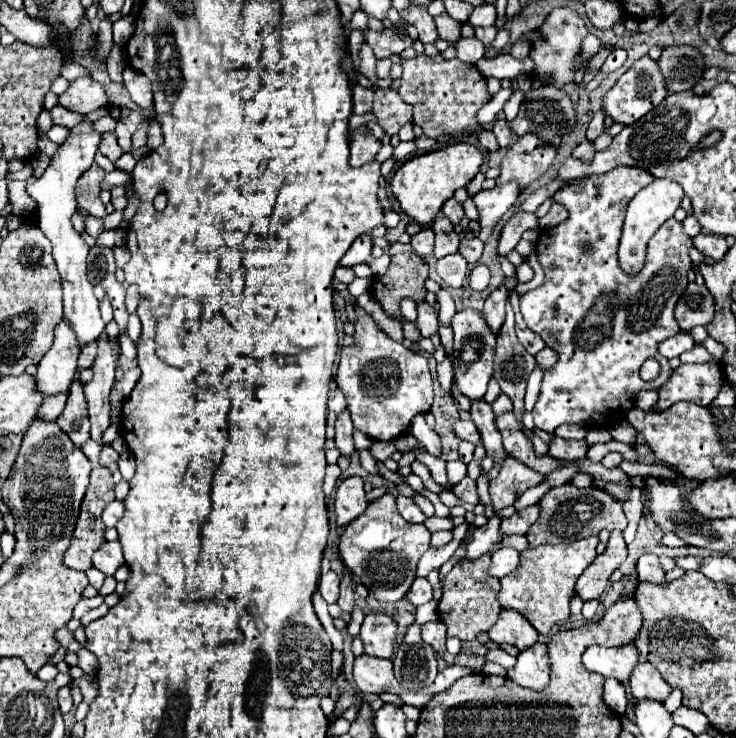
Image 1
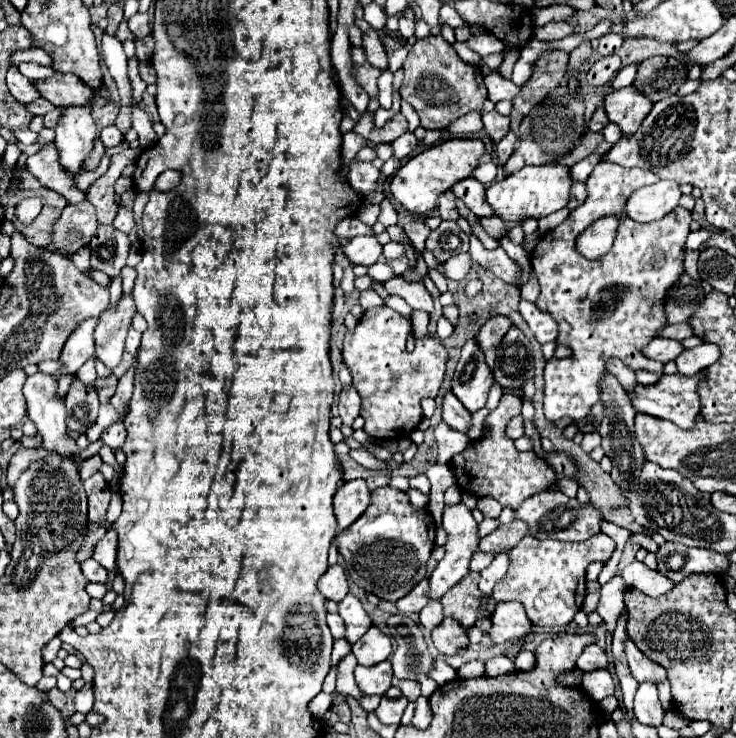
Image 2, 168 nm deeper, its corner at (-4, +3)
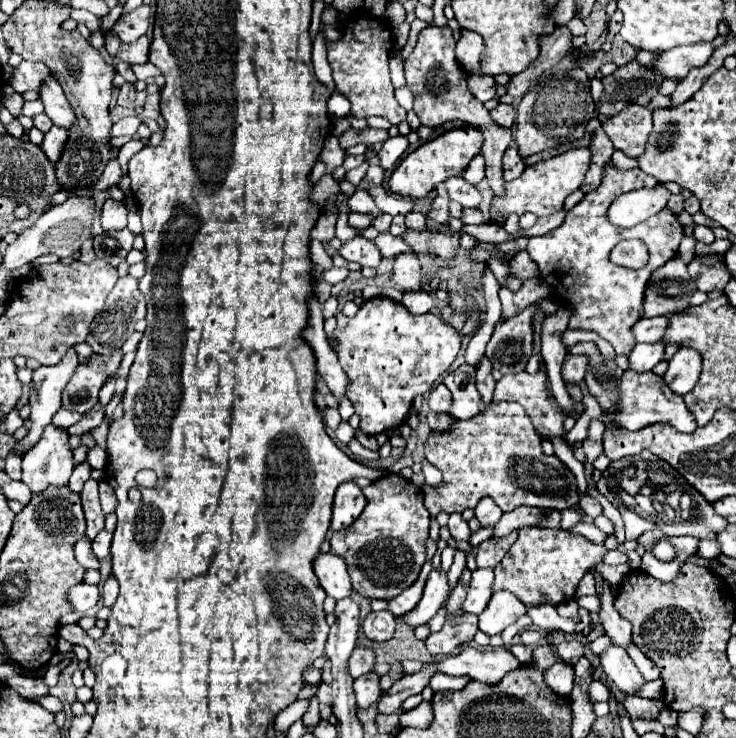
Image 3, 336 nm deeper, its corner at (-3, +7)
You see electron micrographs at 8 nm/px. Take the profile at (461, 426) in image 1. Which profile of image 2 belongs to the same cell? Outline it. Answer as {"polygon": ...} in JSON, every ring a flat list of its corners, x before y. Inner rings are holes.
{"polygon":[[448,391,444,395,444,403,442,403,442,419,444,423,448,423,450,427,458,429,458,431,468,431,470,427,470,411,466,411,466,407,462,407,462,403,458,403,458,399]]}

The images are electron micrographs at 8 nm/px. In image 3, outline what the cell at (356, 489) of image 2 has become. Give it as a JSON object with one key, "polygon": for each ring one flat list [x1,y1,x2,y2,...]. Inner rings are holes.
{"polygon":[[355,481,341,483,335,493,331,529,333,531,347,529,359,517,363,507,365,507,365,495,363,495,361,487]]}

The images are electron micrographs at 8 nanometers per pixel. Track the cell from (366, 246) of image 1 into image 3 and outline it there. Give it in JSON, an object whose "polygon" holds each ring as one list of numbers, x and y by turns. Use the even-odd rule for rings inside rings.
{"polygon":[[357,235,355,239,347,241,341,245,339,253,347,259,347,261,355,261,361,267,369,265,369,267,377,267,381,263,381,253,377,249,377,245,361,235]]}

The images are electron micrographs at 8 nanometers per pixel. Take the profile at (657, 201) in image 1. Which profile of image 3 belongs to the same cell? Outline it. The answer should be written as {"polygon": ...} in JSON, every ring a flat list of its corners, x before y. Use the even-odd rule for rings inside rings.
{"polygon":[[655,185,651,189,635,189,619,195,609,211,609,223,617,227,633,227,637,223,647,221,655,213,659,213,671,197,671,191,665,185]]}

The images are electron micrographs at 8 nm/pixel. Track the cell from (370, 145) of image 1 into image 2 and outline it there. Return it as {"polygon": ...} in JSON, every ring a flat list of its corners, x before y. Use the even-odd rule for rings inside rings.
{"polygon":[[360,161,350,163,348,181,350,181,352,189,356,193,360,193,364,199,370,193,378,191,378,179,380,179,380,171,372,163,360,163]]}

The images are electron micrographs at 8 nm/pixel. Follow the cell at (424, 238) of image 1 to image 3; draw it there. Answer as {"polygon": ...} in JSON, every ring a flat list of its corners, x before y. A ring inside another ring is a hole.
{"polygon":[[407,213,405,215,405,225,407,229,413,229,413,231,425,231,427,229,427,219,423,213]]}

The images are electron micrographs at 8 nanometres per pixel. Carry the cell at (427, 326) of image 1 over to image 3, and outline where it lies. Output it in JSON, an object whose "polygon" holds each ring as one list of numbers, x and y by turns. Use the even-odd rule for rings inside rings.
{"polygon":[[403,253,395,257,393,273,391,273,391,283,403,291,419,291,423,285,423,271,419,265,417,255,413,253]]}

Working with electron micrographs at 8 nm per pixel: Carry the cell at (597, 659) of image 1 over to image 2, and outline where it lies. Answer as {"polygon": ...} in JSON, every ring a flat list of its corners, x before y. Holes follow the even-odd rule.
{"polygon":[[592,643,590,647,584,647,582,655,576,661,576,667,582,669,582,671,606,669,606,665,608,665,608,655,596,643]]}

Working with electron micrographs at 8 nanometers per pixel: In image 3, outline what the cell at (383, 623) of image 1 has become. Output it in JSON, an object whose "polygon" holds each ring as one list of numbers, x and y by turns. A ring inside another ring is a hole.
{"polygon":[[355,647,353,655,349,659,349,673,353,675,353,679,357,679,363,673,369,673,373,669,375,661,377,661,377,655,375,655,373,649,369,649,369,647]]}

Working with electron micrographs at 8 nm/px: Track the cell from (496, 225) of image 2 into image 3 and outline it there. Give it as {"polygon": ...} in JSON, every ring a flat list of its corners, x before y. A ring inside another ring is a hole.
{"polygon":[[463,209,463,217,461,217,463,223,473,223,473,225,483,225,487,223,483,219,483,213,479,209]]}

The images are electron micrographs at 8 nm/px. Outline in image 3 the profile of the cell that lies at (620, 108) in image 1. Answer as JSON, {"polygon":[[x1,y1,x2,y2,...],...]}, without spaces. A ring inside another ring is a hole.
{"polygon":[[637,103,627,105,623,111,613,115,607,123,603,123,603,129,613,141,613,145,629,157,641,155,651,127,653,127,651,111]]}

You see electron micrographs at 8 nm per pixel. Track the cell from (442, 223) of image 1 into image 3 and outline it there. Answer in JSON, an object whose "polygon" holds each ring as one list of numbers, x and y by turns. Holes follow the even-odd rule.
{"polygon":[[449,229,443,231,407,231,403,235,405,243,411,245,411,249,417,255,433,255,441,257,443,261,457,257,459,253,459,235,451,233]]}

